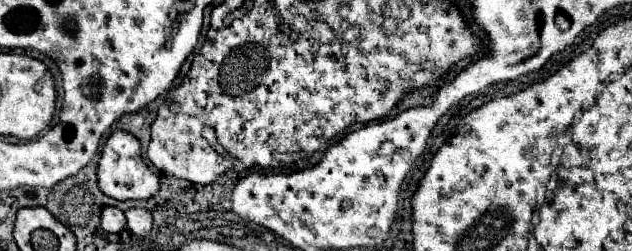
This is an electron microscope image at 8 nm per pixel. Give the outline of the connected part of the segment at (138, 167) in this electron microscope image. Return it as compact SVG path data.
M113 131L111 137L107 139L97 165L97 183L107 197L113 197L117 201L149 199L159 191L159 177L141 159L139 141L127 131Z

